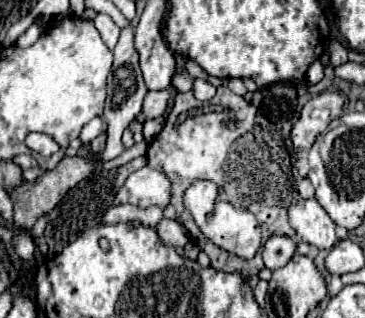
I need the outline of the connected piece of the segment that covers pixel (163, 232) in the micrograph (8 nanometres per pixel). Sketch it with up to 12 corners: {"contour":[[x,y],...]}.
{"contour":[[162,218],[158,236],[176,250],[188,242],[188,232],[178,220]]}

